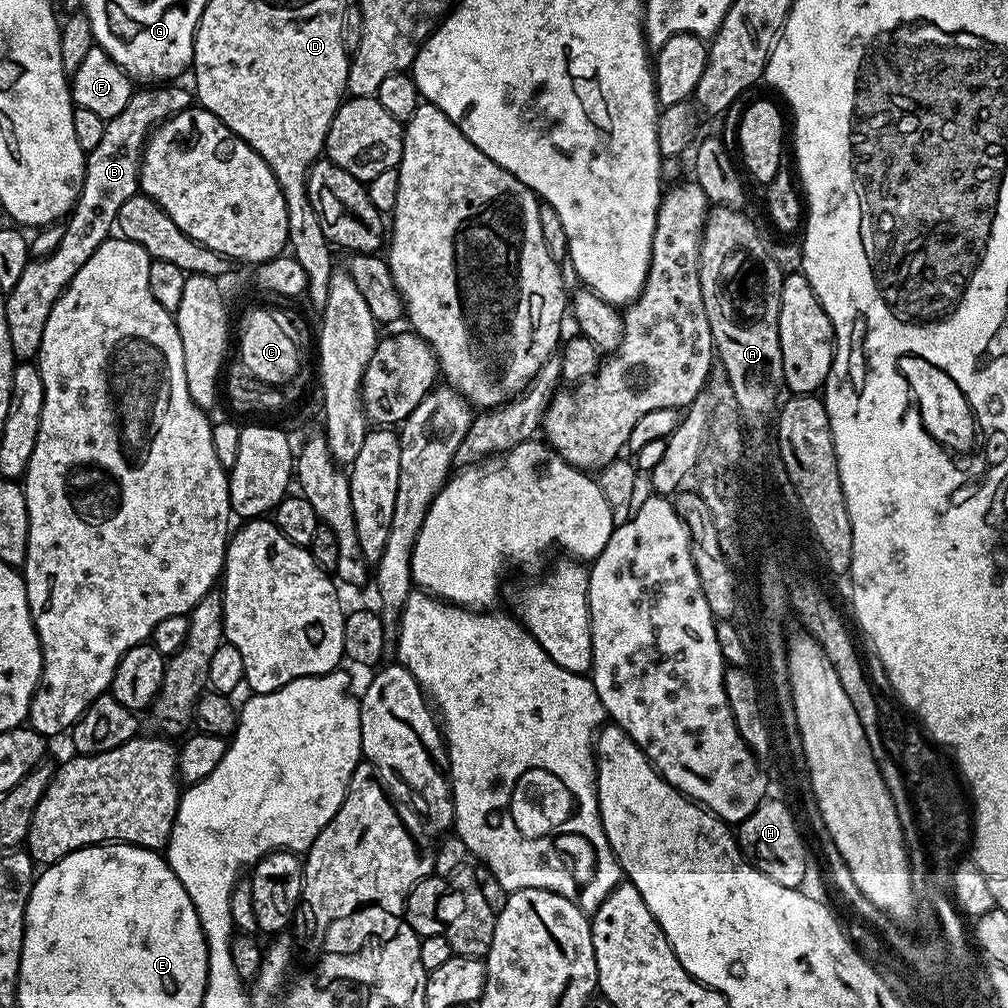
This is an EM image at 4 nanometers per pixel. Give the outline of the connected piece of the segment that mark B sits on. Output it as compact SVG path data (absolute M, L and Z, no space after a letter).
M164 82L159 86L144 86L133 91L122 114L105 123L98 146L86 153L82 190L64 224L62 242L58 242L58 246L48 256L29 259L26 270L22 270L22 278L18 278L14 290L7 292L5 300L8 301L3 301L2 304L6 310L6 326L10 334L12 354L17 361L32 362L39 357L42 330L46 330L46 318L50 318L50 310L54 310L60 295L68 289L68 283L74 278L74 274L78 274L78 270L82 270L82 266L90 262L90 254L94 254L94 250L98 250L98 246L102 246L102 242L106 242L113 235L118 210L126 203L126 198L134 198L140 192L140 159L144 157L144 145L147 144L152 129L169 120L174 114L193 107L193 93L189 89L187 92L186 89L179 88L178 85L176 82Z

